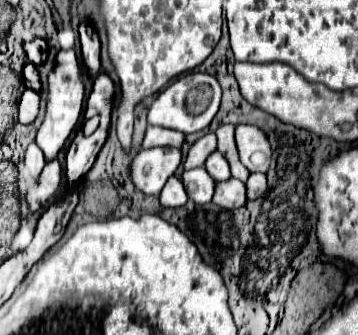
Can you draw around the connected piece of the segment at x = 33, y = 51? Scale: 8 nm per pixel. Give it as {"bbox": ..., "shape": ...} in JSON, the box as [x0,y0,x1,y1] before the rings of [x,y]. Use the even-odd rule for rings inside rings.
{"bbox":[23,39,47,65],"shape":[[[33,39],[33,41],[23,41],[23,49],[25,49],[25,55],[31,63],[39,65],[45,61],[45,53],[47,53],[47,47],[45,47],[45,41],[43,39]],[[39,43],[39,45],[35,45]]]}

